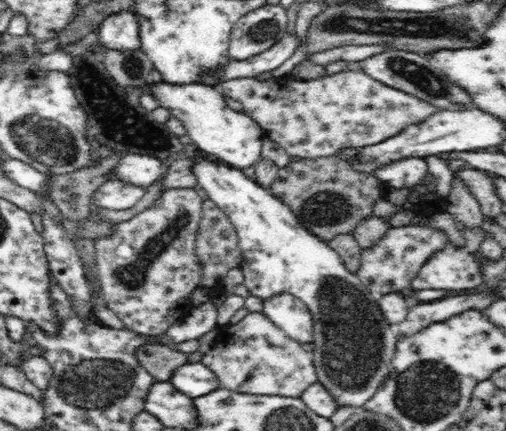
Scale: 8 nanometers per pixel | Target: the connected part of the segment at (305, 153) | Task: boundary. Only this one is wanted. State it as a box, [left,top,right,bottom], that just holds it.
[219,70,441,160]

